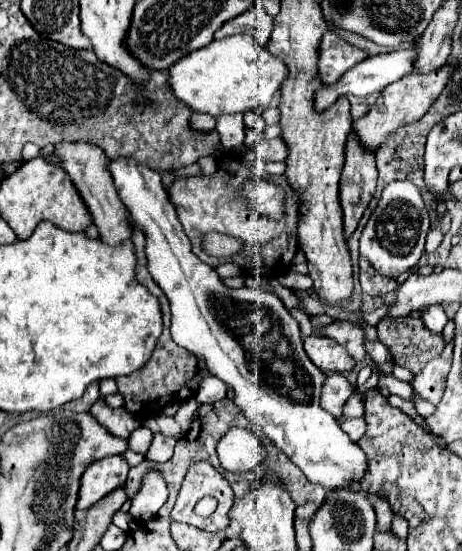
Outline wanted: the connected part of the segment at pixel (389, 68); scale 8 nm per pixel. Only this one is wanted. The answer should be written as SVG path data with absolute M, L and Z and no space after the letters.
M415 45L411 49L399 49L393 53L383 53L383 55L375 55L375 57L367 57L365 61L361 61L359 65L355 65L353 69L349 69L337 83L333 85L323 85L321 89L315 91L313 103L317 111L325 111L329 109L341 95L357 95L357 97L365 97L365 95L373 95L383 91L387 85L399 81L401 77L405 77L407 73L413 71L413 57L415 57Z

